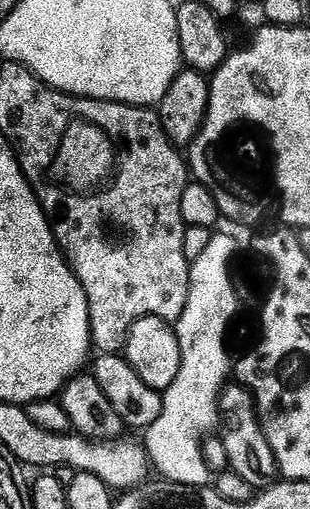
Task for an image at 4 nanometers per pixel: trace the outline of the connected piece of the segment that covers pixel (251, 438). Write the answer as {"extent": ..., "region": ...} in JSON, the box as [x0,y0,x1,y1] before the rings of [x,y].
{"extent":[218,384,280,490],"region":[[[227,384],[222,390],[222,396],[218,399],[218,411],[221,417],[220,430],[222,429],[220,438],[227,452],[229,468],[236,475],[240,475],[240,479],[246,480],[254,490],[269,489],[275,481],[279,480],[280,474],[276,455],[258,421],[253,393],[240,384]]]}

